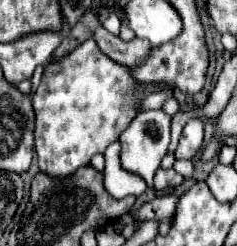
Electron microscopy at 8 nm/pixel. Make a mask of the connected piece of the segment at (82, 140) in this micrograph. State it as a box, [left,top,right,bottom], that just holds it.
[33,38,145,178]

